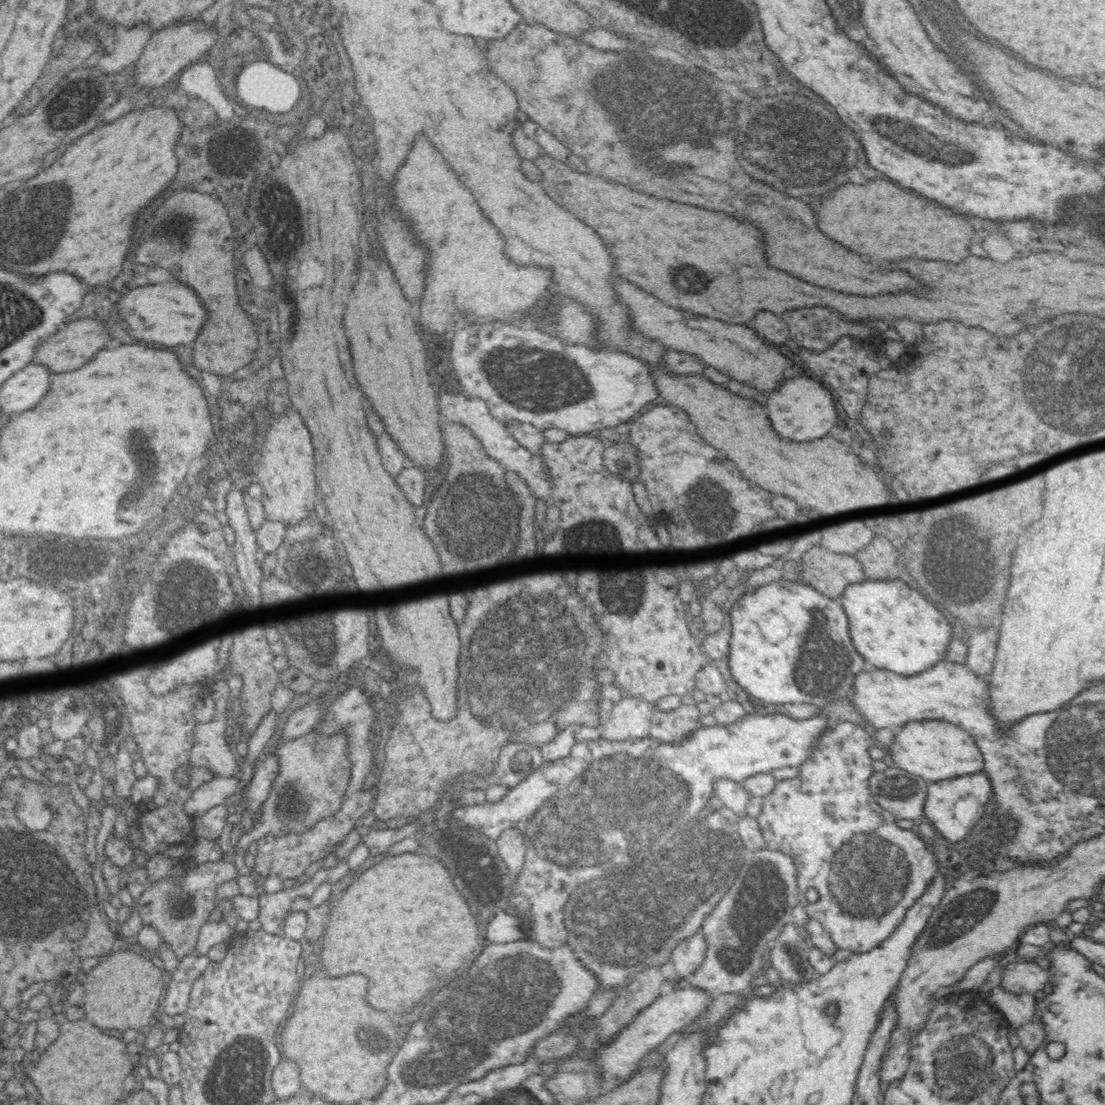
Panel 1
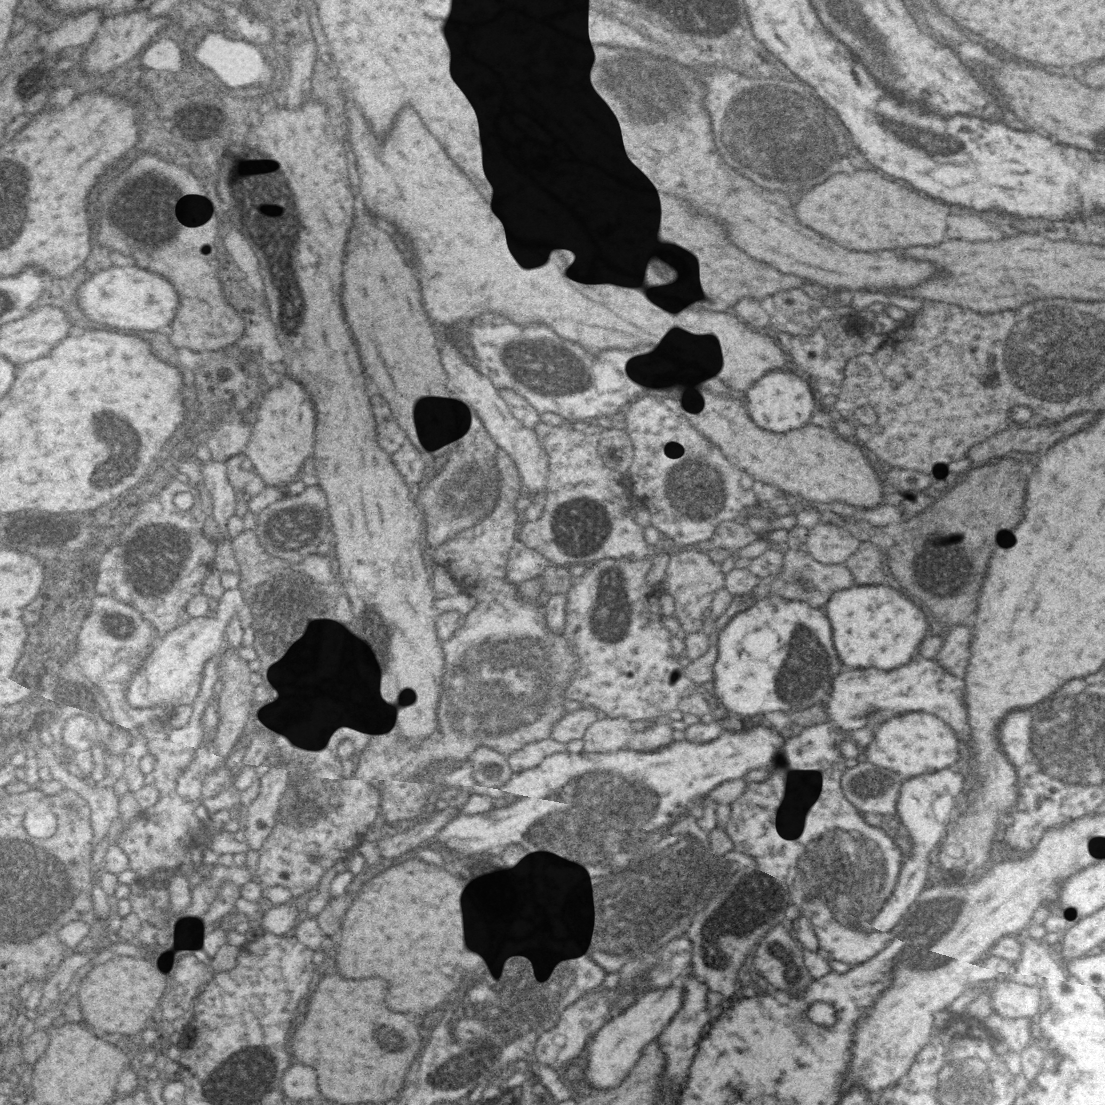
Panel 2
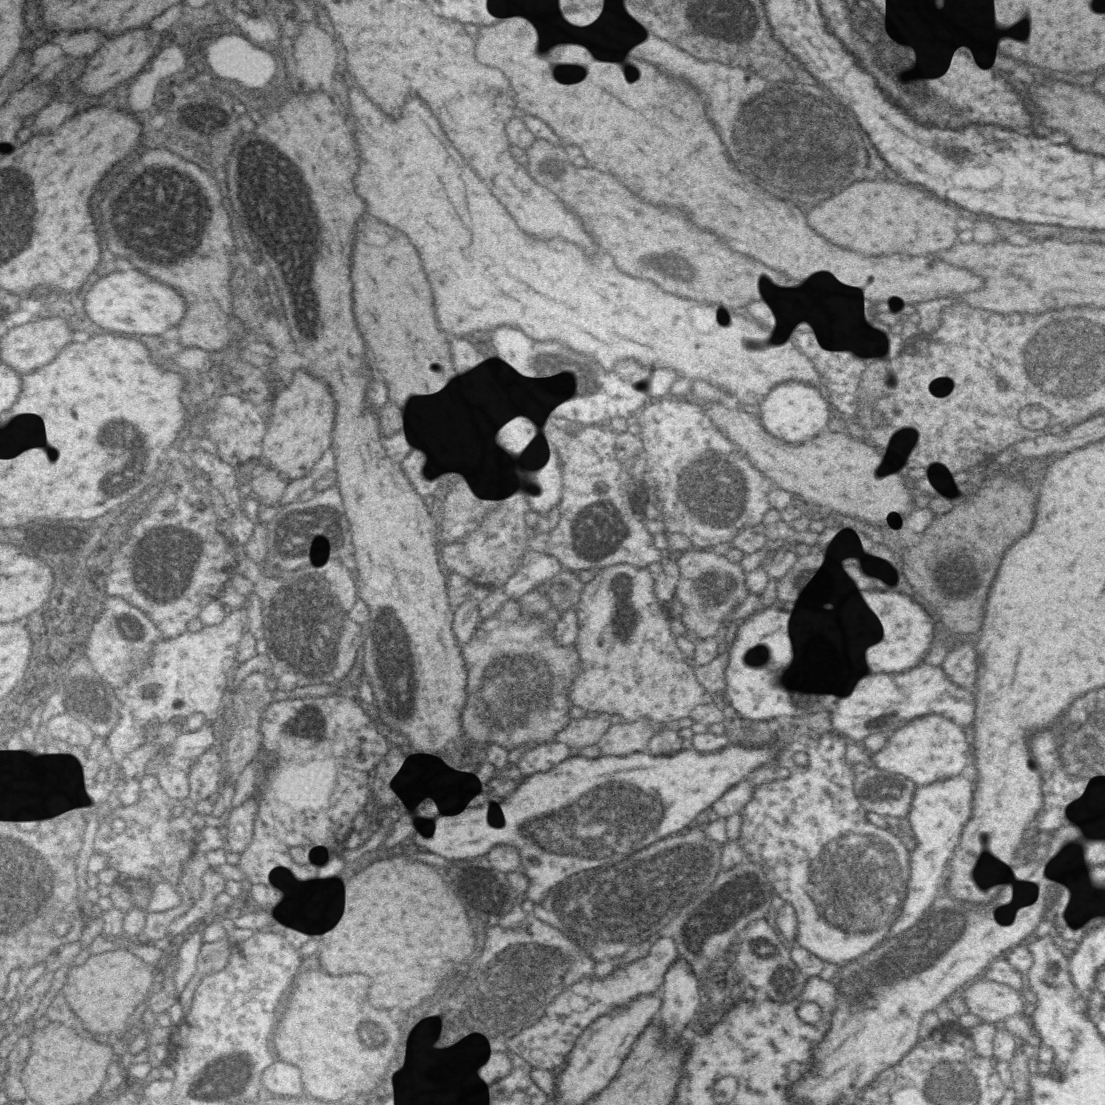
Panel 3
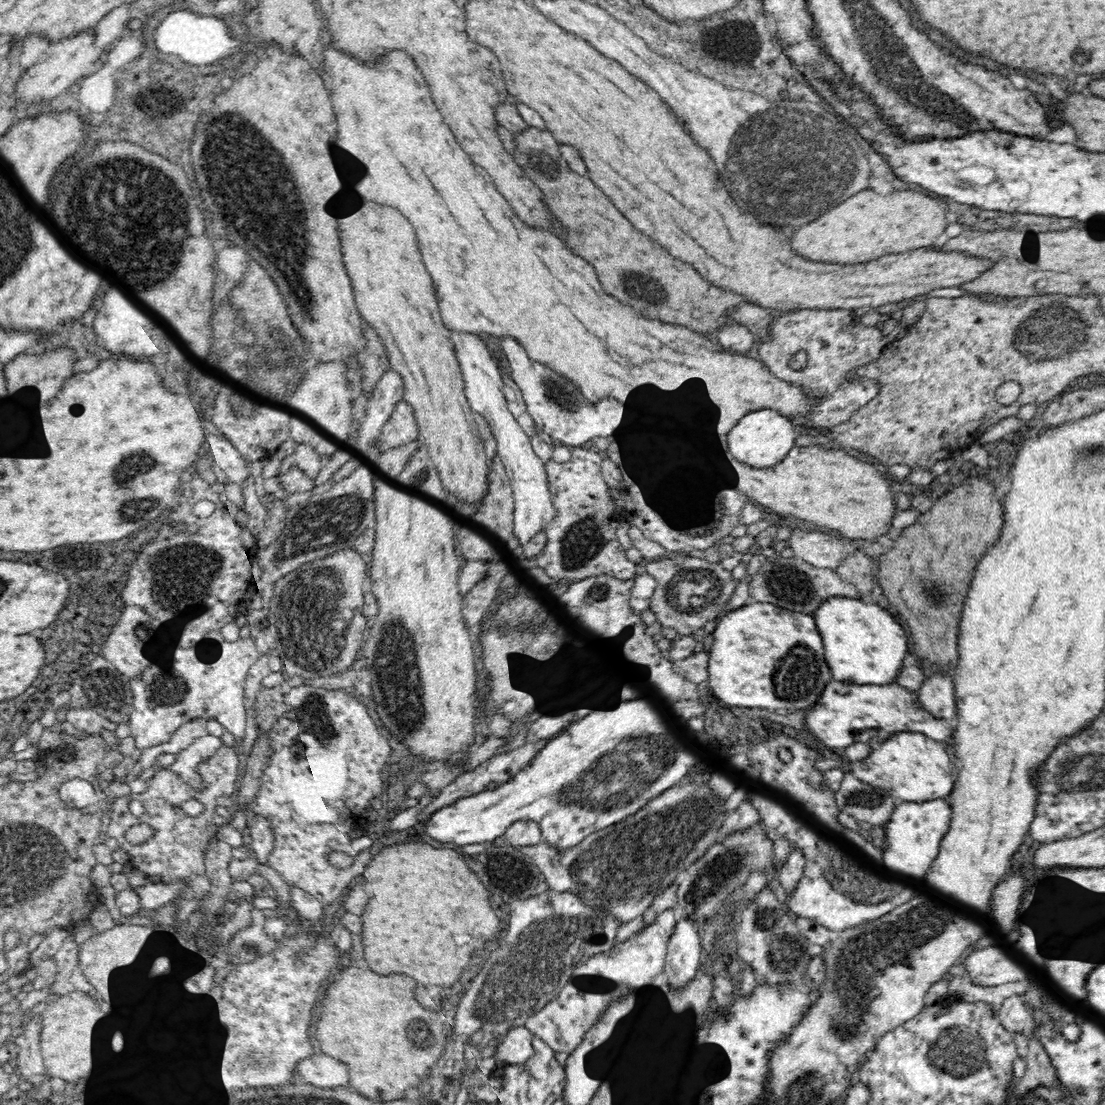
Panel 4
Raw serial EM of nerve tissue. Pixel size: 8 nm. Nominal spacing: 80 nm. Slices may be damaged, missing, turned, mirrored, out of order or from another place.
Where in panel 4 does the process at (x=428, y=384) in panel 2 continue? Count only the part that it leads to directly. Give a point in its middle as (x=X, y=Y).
(x=395, y=292)

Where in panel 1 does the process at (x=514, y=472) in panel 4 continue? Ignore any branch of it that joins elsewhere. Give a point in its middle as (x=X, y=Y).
(x=499, y=442)

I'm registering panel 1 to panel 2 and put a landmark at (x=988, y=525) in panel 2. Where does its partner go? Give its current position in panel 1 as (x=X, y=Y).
(x=1005, y=525)

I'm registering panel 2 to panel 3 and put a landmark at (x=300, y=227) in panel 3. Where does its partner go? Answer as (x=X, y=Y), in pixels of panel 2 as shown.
(x=286, y=223)

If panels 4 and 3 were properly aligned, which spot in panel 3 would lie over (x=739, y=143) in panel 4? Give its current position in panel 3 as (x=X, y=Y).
(x=743, y=123)

